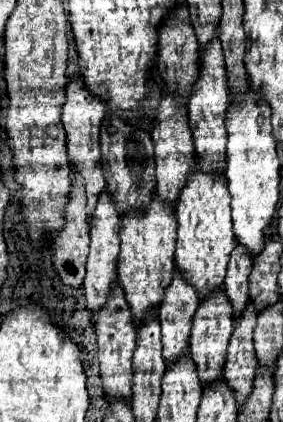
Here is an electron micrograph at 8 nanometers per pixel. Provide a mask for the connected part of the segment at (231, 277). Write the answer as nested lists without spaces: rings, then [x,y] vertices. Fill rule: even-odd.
[[[236,245],[228,263],[228,273],[226,273],[226,295],[228,301],[232,303],[234,309],[234,319],[244,311],[244,303],[248,303],[248,275],[252,269],[252,259],[248,257],[246,249],[242,245]]]

